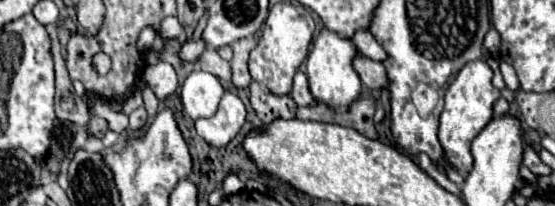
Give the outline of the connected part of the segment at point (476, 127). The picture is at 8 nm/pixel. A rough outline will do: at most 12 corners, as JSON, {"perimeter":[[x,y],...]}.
{"perimeter":[[472,60],[444,96],[438,138],[462,174],[470,144],[492,120],[500,90]]}

